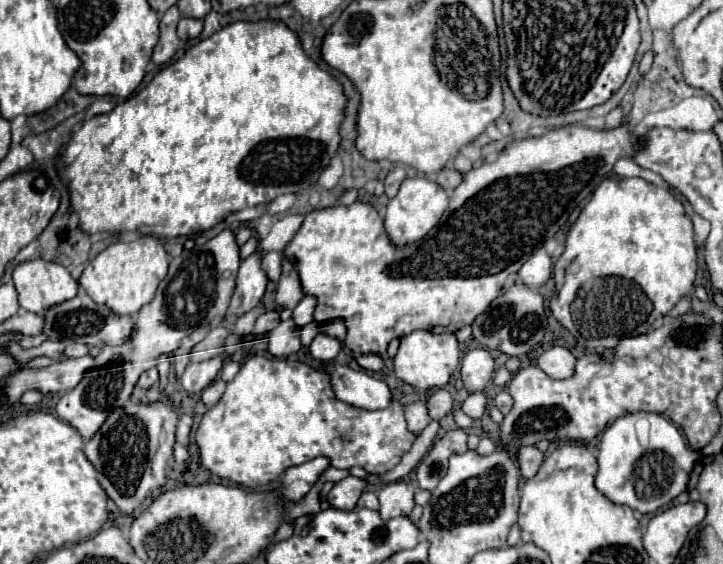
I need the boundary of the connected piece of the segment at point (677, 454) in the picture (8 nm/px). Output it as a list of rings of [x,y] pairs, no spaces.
[[[655,412],[625,414],[611,422],[599,444],[599,472],[595,488],[611,502],[631,506],[641,514],[653,514],[687,490],[689,474],[699,454],[691,450],[679,428]]]

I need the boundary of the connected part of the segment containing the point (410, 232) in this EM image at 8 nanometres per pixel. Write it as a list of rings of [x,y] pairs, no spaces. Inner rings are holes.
[[[425,176],[405,178],[397,196],[389,200],[387,214],[385,214],[385,232],[393,246],[407,246],[417,240],[421,240],[441,218],[441,214],[447,210],[447,192],[437,186],[435,182],[427,180]]]

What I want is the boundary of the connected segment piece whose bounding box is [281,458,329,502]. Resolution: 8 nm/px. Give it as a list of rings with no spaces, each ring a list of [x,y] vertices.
[[[315,458],[301,466],[287,468],[281,478],[281,496],[289,502],[299,502],[315,484],[319,474],[329,468],[327,458]]]

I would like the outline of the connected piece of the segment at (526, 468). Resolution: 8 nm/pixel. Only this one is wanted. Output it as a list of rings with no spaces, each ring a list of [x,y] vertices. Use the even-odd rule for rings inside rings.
[[[521,446],[517,450],[517,460],[523,478],[533,478],[543,462],[543,452],[539,452],[535,446]]]

